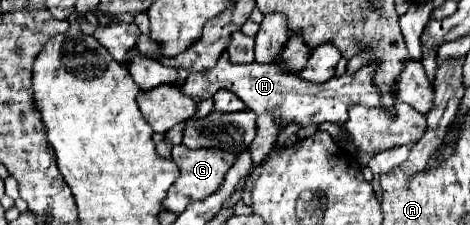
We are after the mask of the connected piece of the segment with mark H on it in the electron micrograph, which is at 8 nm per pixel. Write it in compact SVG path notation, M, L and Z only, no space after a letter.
M227 52L221 54L213 70L205 74L189 74L189 80L185 82L181 92L191 96L193 100L203 100L203 98L213 98L213 94L221 88L237 94L247 104L247 108L251 108L255 114L269 112L269 114L281 116L285 126L291 122L297 122L301 128L311 124L323 124L323 122L343 126L347 122L347 112L351 106L365 104L365 106L377 108L381 104L379 88L373 86L371 66L363 66L355 74L345 72L341 76L333 76L323 84L313 84L301 78L295 78L293 74L285 74L279 66L263 66L259 62L235 64L229 60Z

